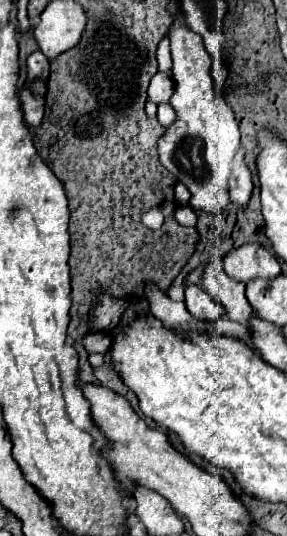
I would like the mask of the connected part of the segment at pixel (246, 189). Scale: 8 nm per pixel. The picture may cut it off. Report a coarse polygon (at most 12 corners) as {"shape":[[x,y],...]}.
{"shape":[[240,150],[234,158],[230,198],[238,208],[250,202],[252,176]]}

